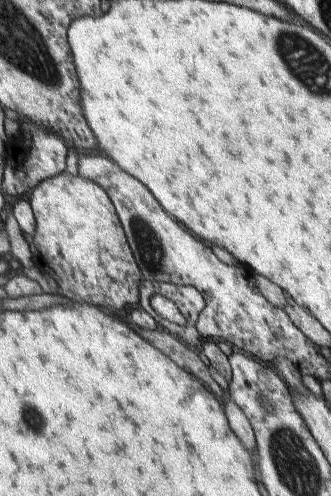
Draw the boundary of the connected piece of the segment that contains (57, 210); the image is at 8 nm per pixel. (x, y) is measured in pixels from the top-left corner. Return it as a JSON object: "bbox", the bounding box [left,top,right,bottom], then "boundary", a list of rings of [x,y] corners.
{"bbox":[24,171,143,314],"boundary":[[[63,171],[57,176],[42,180],[30,194],[30,206],[37,223],[33,235],[24,234],[24,238],[35,253],[35,263],[49,277],[53,277],[59,286],[59,293],[68,300],[88,302],[100,309],[120,314],[127,304],[138,304],[141,301],[141,284],[143,275],[132,254],[125,230],[117,210],[105,192],[96,182],[80,176],[72,176]]]}

